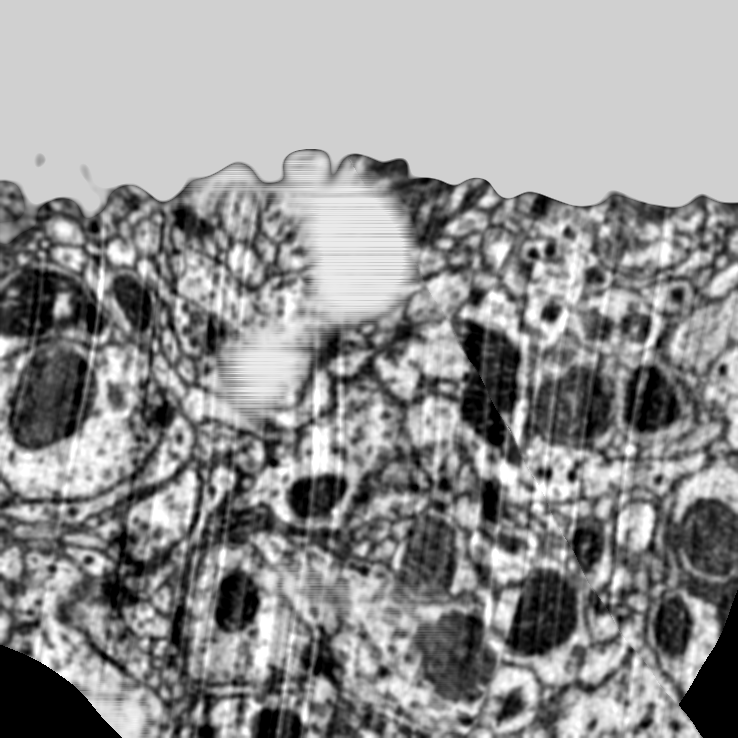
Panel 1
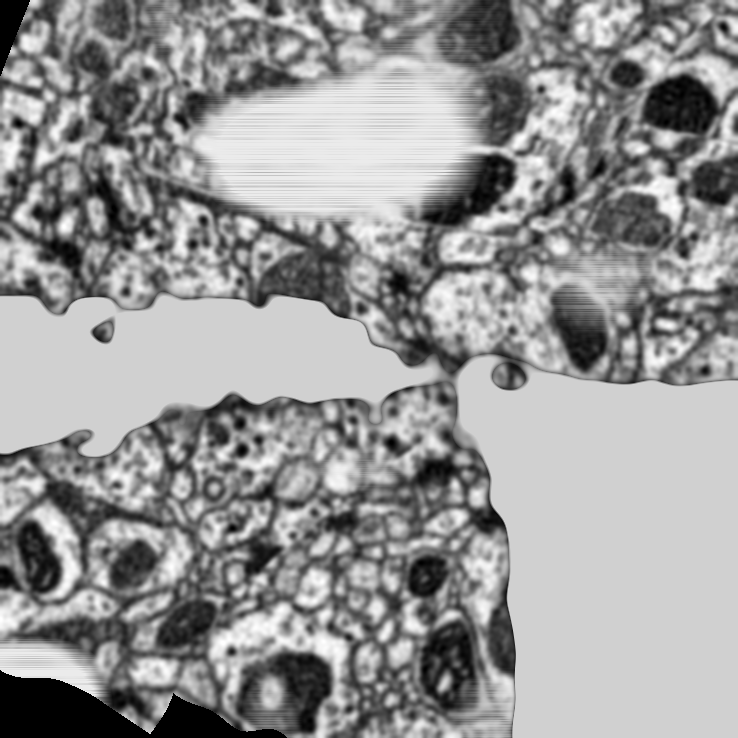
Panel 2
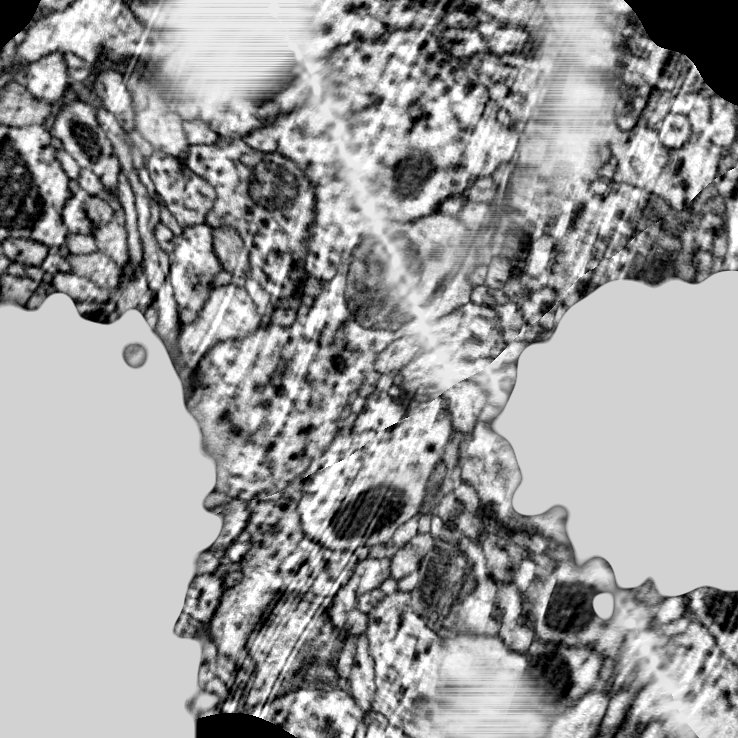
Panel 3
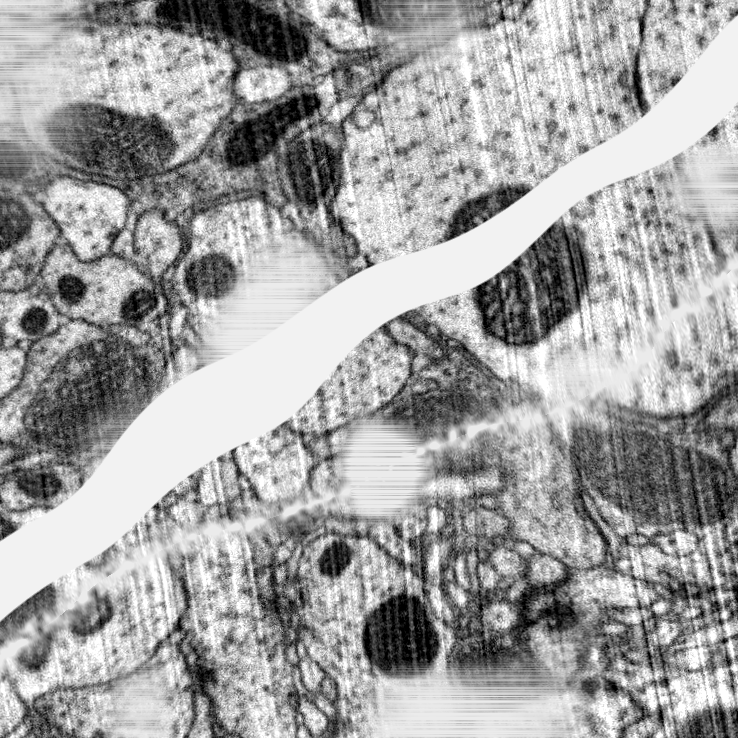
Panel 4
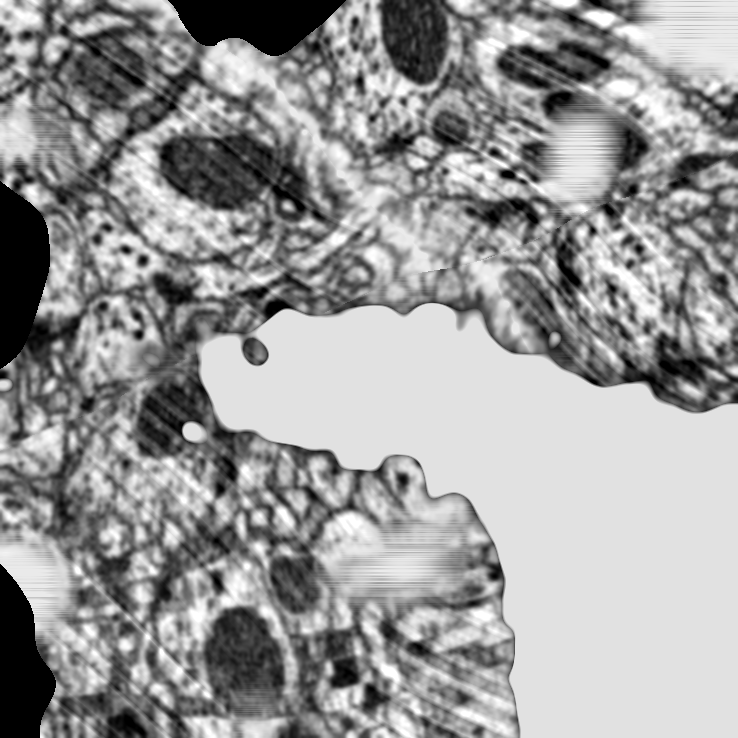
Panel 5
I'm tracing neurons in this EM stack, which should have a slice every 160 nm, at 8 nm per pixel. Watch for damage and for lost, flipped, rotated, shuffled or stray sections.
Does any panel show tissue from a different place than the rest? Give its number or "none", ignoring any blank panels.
4

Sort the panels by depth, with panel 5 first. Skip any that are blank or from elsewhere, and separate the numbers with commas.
5, 1, 2, 3

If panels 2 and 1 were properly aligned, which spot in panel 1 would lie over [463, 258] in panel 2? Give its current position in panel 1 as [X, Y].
[426, 411]

